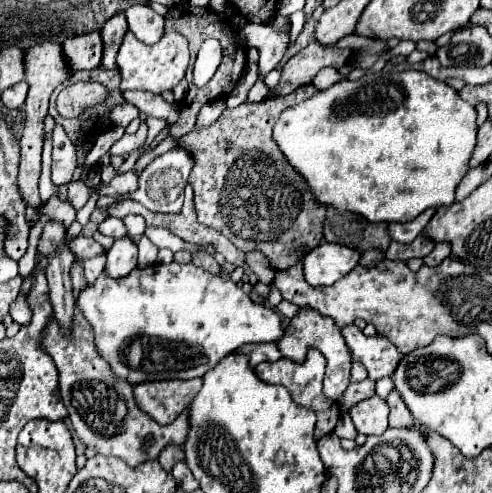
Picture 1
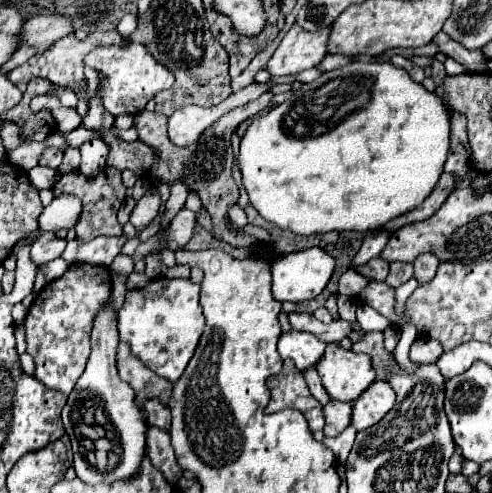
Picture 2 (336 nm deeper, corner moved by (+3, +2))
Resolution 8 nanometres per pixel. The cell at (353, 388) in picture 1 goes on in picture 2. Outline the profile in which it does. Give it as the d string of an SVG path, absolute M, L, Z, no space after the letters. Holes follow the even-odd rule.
M331 399L325 407L323 407L323 413L325 413L325 429L323 433L327 437L333 437L337 433L341 433L349 423L351 423L351 409L353 409L353 403L345 403L345 401L335 401Z

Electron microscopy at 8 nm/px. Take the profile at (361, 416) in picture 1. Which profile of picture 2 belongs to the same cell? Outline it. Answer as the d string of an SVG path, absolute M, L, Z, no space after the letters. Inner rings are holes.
M373 381L365 393L355 401L353 405L353 419L351 425L357 431L369 429L371 425L379 423L385 413L393 407L395 403L395 393L387 381Z

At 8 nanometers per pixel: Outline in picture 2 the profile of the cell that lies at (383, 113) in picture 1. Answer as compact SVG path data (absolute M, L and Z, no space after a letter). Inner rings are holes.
M353 61L341 69L333 69L323 73L319 79L305 83L301 89L293 93L291 99L283 101L263 117L255 119L247 133L241 139L239 149L239 167L243 173L243 185L249 193L251 205L259 211L259 215L271 223L275 223L281 229L289 229L299 235L311 235L311 233L327 233L327 231L369 231L383 227L391 219L403 215L405 211L415 209L421 205L429 193L439 183L439 177L443 173L443 165L449 157L449 145L451 145L451 113L441 97L427 91L421 83L415 83L405 69L395 67L393 63L359 63Z

